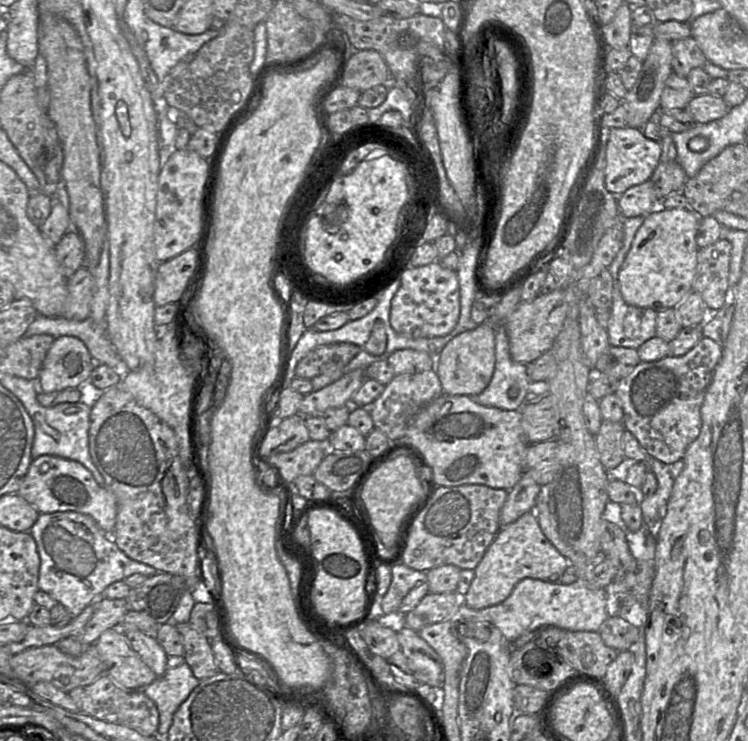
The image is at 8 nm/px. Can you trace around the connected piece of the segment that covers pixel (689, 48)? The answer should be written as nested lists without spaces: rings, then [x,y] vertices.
[[[691,36],[671,43],[672,70],[680,77],[687,77],[696,67],[704,67],[708,62],[695,39]]]

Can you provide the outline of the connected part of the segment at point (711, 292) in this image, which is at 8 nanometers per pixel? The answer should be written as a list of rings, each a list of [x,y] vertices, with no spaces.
[[[723,238],[698,250],[692,292],[700,294],[709,309],[719,310],[728,303],[731,250],[731,243]]]

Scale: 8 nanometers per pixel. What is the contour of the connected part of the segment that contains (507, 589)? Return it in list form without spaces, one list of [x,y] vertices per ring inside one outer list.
[[[534,511],[527,512],[499,529],[474,569],[474,579],[462,602],[475,610],[497,605],[503,602],[524,578],[560,583],[560,578],[569,565],[568,560],[543,534]]]

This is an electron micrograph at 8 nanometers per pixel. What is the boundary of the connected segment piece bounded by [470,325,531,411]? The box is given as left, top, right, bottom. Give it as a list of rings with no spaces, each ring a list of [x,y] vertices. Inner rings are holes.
[[[498,326],[492,379],[480,394],[470,397],[483,406],[509,411],[519,410],[528,393],[530,381],[527,365],[515,362],[510,355],[509,338],[505,326]]]

